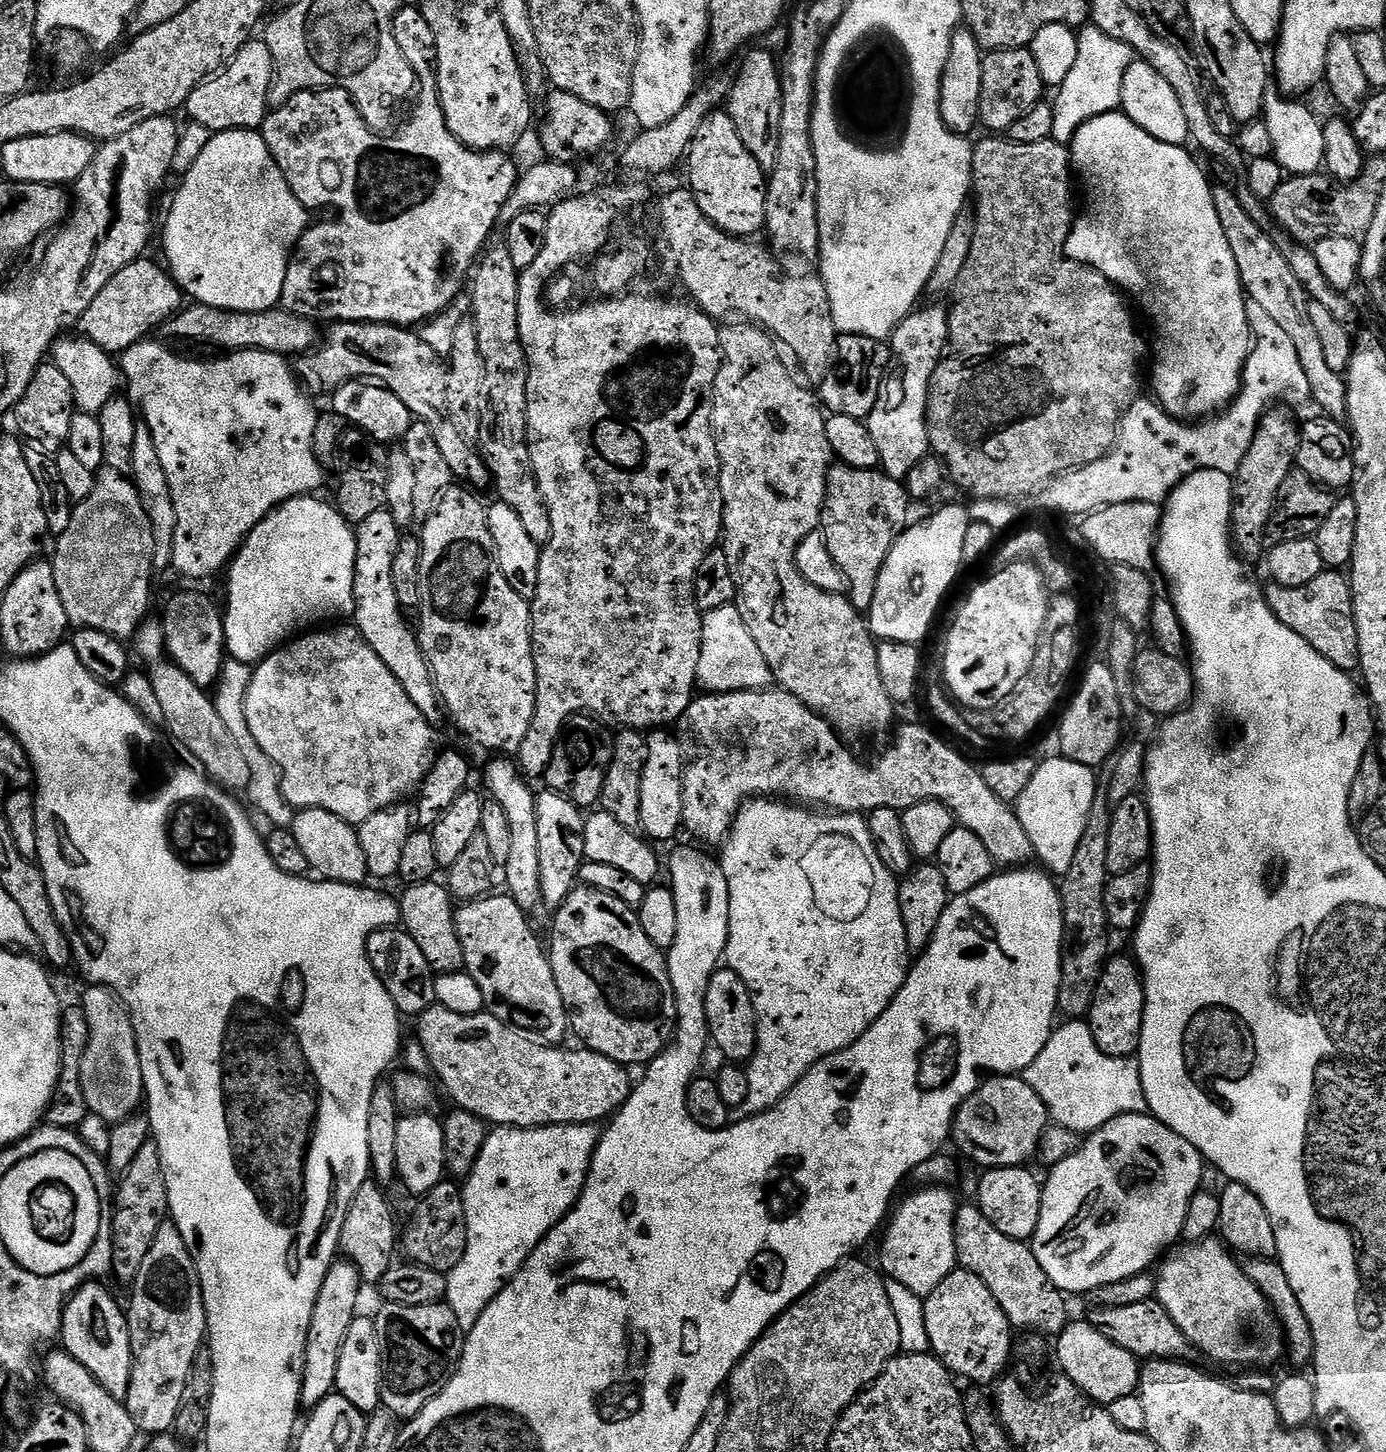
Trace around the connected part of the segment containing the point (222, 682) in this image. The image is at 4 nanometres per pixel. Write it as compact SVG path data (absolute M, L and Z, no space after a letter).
M231 658L225 659L224 668L220 671L220 679L217 680L214 689L218 718L226 722L226 730L230 730L230 738L234 738L242 758L246 758L246 766L250 766L252 778L248 782L246 795L252 799L253 806L269 820L269 825L288 828L292 823L294 810L280 792L279 773L270 762L270 758L266 758L262 746L254 742L254 734L250 734L250 726L246 726L246 690L250 690L252 669L251 664L243 664Z

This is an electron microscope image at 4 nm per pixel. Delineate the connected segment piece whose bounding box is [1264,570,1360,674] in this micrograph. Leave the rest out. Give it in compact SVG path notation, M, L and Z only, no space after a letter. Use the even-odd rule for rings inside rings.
M1326 570L1313 582L1300 587L1282 587L1269 583L1265 587L1264 597L1275 617L1305 638L1336 669L1349 674L1359 669L1358 632L1353 616L1351 583L1341 571Z

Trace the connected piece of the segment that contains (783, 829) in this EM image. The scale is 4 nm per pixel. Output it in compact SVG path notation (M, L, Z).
M752 798L747 804L742 804L736 813L722 851L724 856L721 855L719 861L730 886L730 930L724 951L726 964L736 971L742 982L746 982L756 1011L756 1052L746 1068L750 1078L750 1098L746 1098L746 1102L742 1102L742 1106L734 1112L736 1120L748 1120L773 1108L822 1058L838 1054L838 1050L846 1050L846 1046L866 1034L882 1010L890 1006L898 990L902 990L908 977L910 953L906 942L906 926L902 926L902 910L898 910L897 877L893 876L882 858L878 858L878 850L874 850L868 822L863 815L817 814L807 807L793 806L776 798Z

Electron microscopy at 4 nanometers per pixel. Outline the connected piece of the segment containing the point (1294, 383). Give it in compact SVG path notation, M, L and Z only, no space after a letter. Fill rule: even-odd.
M1253 303L1248 305L1248 322L1252 325L1254 347L1244 367L1240 390L1227 408L1211 418L1192 423L1177 420L1155 399L1138 398L1124 415L1112 449L1098 458L1098 462L1085 468L1073 468L1056 477L1043 489L1045 506L1064 516L1083 518L1089 512L1097 512L1099 508L1114 506L1118 502L1163 505L1190 474L1202 470L1235 474L1250 450L1250 442L1254 442L1256 427L1269 409L1280 402L1275 400L1285 396L1287 407L1300 410L1312 399L1310 382L1306 382L1298 353L1290 338L1278 327L1278 322L1273 322L1262 306Z

